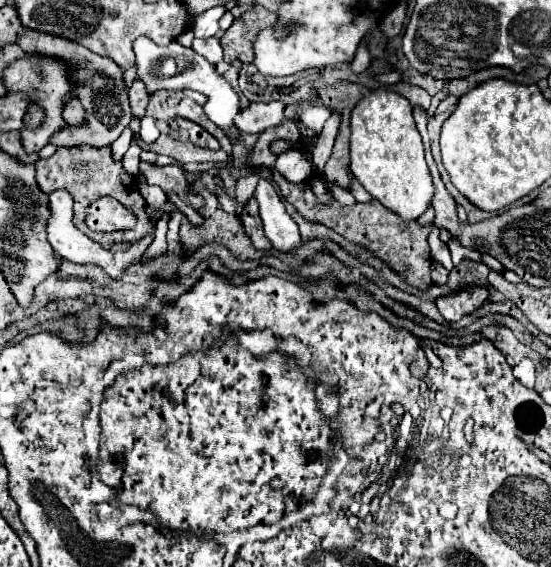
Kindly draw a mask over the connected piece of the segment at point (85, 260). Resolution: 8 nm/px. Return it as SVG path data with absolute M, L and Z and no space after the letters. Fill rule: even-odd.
M55 190L53 194L49 194L49 210L51 210L51 218L47 222L47 240L49 244L53 246L55 254L71 260L71 262L77 262L77 264L97 264L101 266L107 274L111 274L111 278L121 278L121 270L127 266L127 262L133 262L135 258L139 260L143 256L143 252L147 250L152 243L154 237L148 235L131 245L131 248L127 250L121 250L121 248L103 248L101 244L93 242L91 238L87 238L75 224L73 224L73 204L71 204L71 194L65 192L65 190Z

